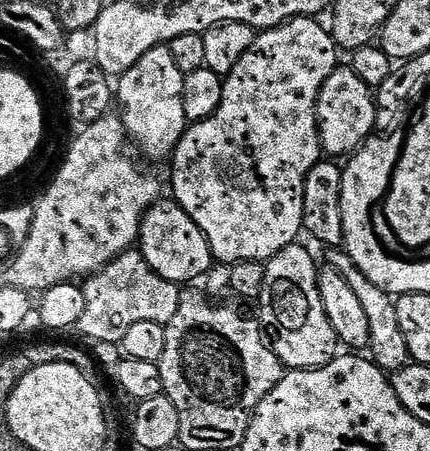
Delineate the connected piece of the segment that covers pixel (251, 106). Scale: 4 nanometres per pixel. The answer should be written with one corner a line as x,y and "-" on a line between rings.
315,17
291,19
279,27
269,27
260,30
256,34
253,45
237,61
235,68
224,78
223,96
221,105
208,118
200,123
191,123
187,132
181,137
179,144
175,146
175,153
169,160
171,166
171,191
176,203
205,233
209,241
212,260
220,264
234,265
245,261
266,261
272,259
281,249
285,249
290,243
296,242
303,231
303,190
309,169
321,162
321,144
319,142
319,119
315,116
315,108
319,106
319,94
325,85
325,81
335,71
340,62
340,52
335,46
335,40
331,38
331,32
326,26
319,24
320,20

